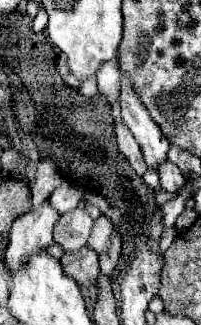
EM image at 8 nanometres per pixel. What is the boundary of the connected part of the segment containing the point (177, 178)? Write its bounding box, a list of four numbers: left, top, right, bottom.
[158,160,184,194]

